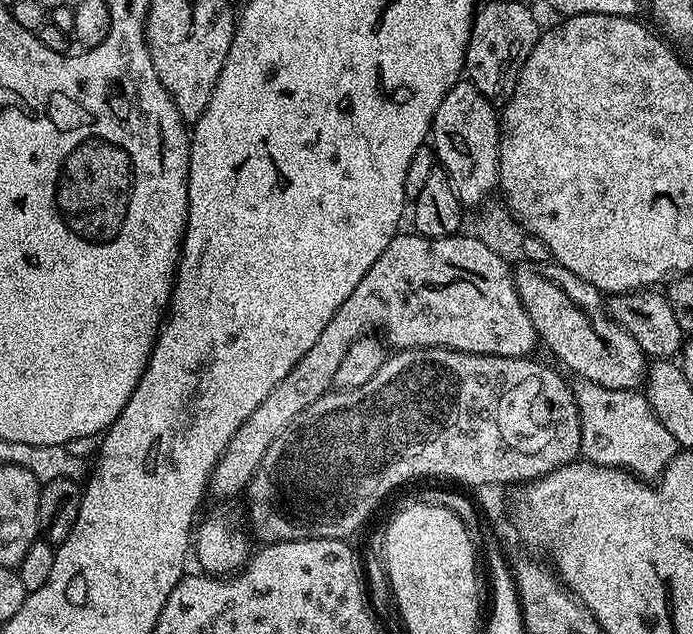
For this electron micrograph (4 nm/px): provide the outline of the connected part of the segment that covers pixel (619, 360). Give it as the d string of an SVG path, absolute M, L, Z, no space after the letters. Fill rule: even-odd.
M521 259L520 265L515 265L514 275L516 289L524 303L524 309L530 314L530 322L534 322L534 330L539 343L544 344L576 375L580 380L589 380L598 386L606 386L610 390L639 389L645 383L649 371L649 361L645 352L639 348L638 342L618 322L609 315L605 297L588 284L578 274L566 270L555 262L536 263L528 259Z

